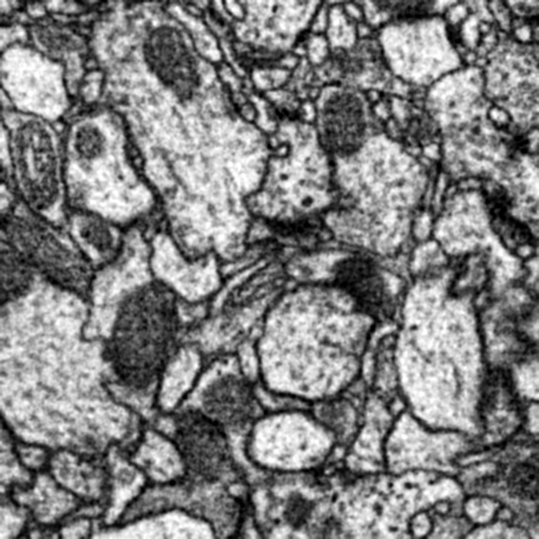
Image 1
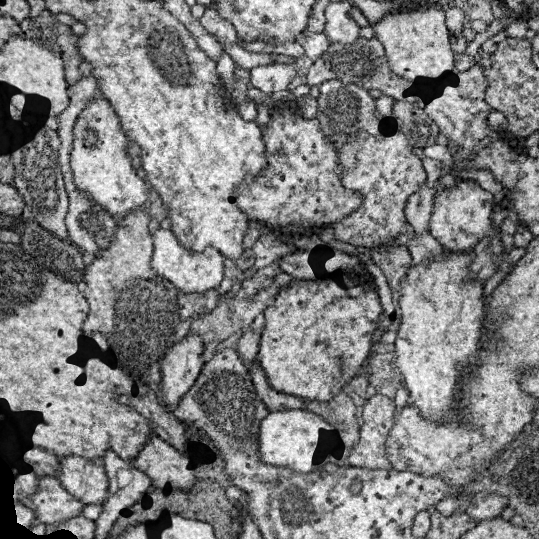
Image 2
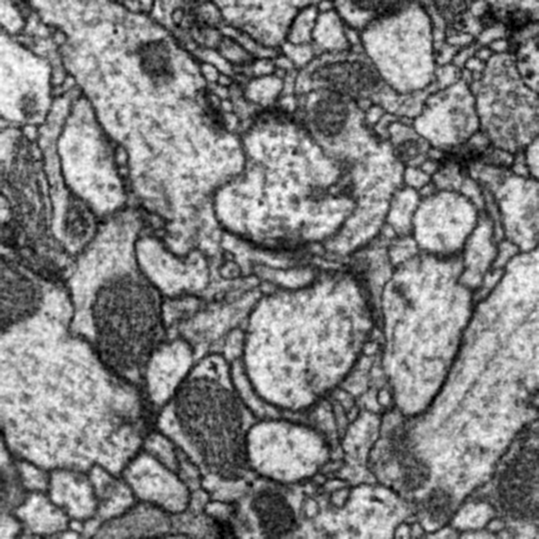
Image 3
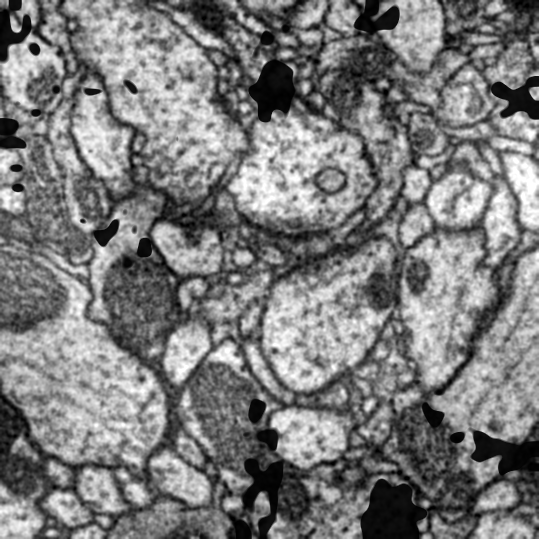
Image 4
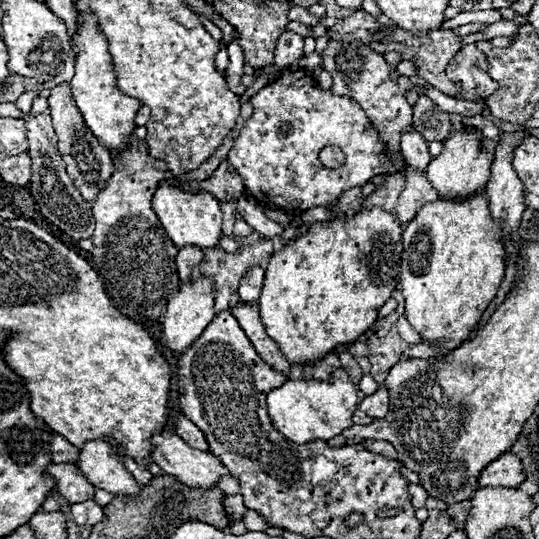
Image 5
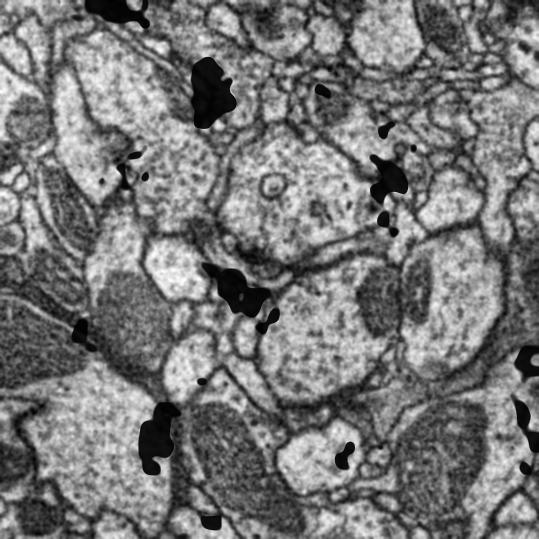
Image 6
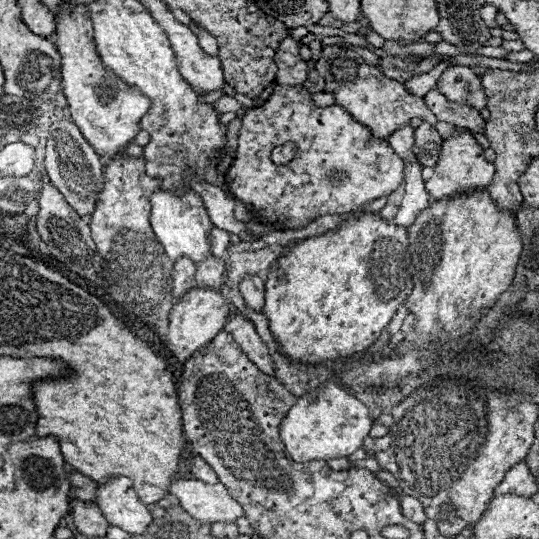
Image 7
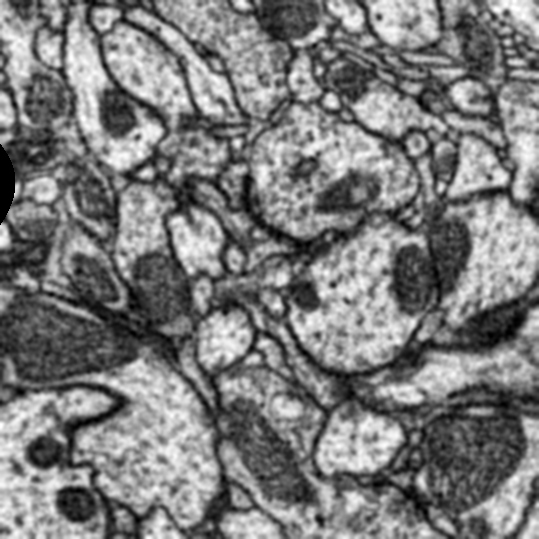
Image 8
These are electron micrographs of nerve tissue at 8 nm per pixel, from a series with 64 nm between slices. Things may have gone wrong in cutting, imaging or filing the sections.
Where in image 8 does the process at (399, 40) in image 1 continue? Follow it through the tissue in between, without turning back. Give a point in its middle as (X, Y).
(403, 7)

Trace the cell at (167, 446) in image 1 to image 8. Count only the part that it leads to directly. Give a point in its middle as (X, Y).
(249, 528)

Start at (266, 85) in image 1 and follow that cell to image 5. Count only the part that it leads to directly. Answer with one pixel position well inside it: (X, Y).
(289, 55)

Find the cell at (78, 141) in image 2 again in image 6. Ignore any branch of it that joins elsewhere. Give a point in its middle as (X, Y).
(92, 157)

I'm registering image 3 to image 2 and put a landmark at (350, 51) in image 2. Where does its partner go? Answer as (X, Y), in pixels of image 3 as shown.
(337, 64)

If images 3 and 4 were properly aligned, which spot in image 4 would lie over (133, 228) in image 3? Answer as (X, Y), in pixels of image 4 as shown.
(148, 217)

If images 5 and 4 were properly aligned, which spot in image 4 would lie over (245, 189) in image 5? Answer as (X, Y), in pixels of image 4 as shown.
(244, 214)

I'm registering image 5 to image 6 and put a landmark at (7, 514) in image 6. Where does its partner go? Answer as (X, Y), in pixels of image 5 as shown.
(1, 442)

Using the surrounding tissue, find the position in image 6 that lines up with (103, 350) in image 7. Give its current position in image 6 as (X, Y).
(101, 390)

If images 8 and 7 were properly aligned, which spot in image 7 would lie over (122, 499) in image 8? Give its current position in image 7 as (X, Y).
(90, 470)

